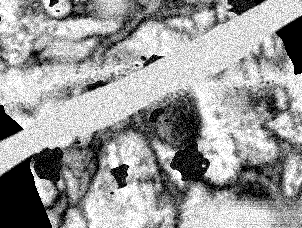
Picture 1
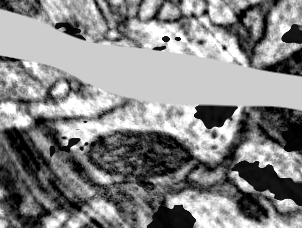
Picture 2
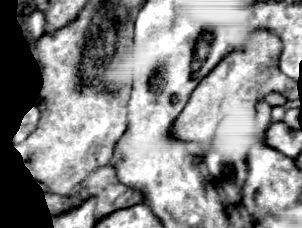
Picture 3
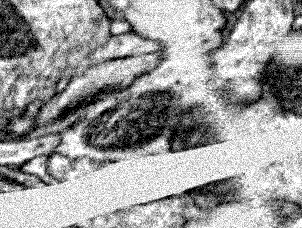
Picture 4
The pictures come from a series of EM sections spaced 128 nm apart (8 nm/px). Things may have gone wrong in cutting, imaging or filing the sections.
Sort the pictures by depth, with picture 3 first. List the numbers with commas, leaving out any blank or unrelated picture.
3, 4, 2, 1

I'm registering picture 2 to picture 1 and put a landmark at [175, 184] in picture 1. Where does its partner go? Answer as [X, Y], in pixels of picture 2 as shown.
[218, 176]

